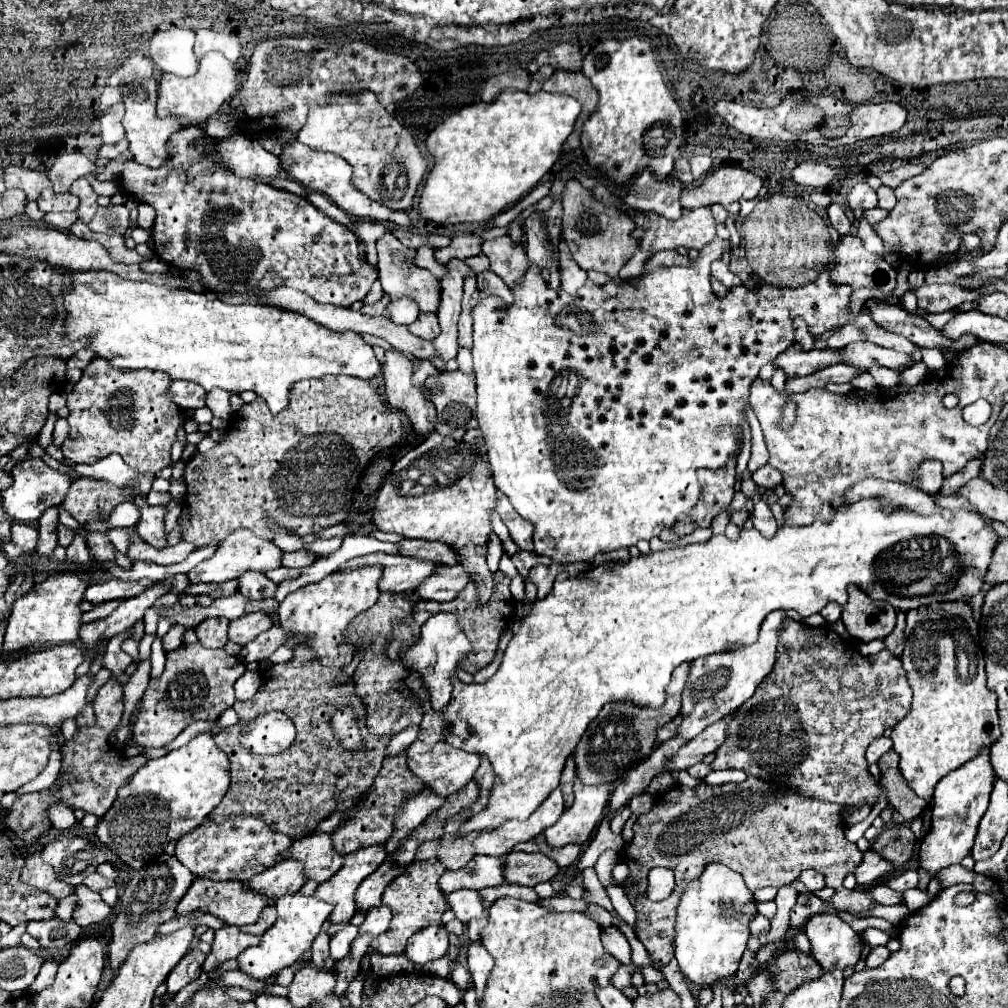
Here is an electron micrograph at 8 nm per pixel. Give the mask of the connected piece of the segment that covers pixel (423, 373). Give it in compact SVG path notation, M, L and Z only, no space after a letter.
M423 360L415 366L415 374L413 374L413 382L415 386L425 386L425 380L431 376L439 376L443 370L439 370L431 360Z

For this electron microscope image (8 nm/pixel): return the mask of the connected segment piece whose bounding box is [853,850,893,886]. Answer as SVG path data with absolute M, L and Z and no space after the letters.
M867 850L865 854L863 854L863 860L861 860L861 864L855 868L855 878L857 878L857 884L859 886L867 886L867 884L871 884L873 880L879 880L881 876L889 876L893 872L893 866L885 860L885 858L881 858L877 852L873 852L873 850Z

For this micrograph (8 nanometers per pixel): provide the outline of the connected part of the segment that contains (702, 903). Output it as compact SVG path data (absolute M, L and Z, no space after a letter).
M709 864L701 878L683 892L677 906L673 950L683 976L697 986L713 986L723 978L735 976L755 912L757 906L743 876L723 864Z

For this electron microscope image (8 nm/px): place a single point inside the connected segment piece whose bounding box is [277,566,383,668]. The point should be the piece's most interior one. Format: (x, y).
(323, 610)

